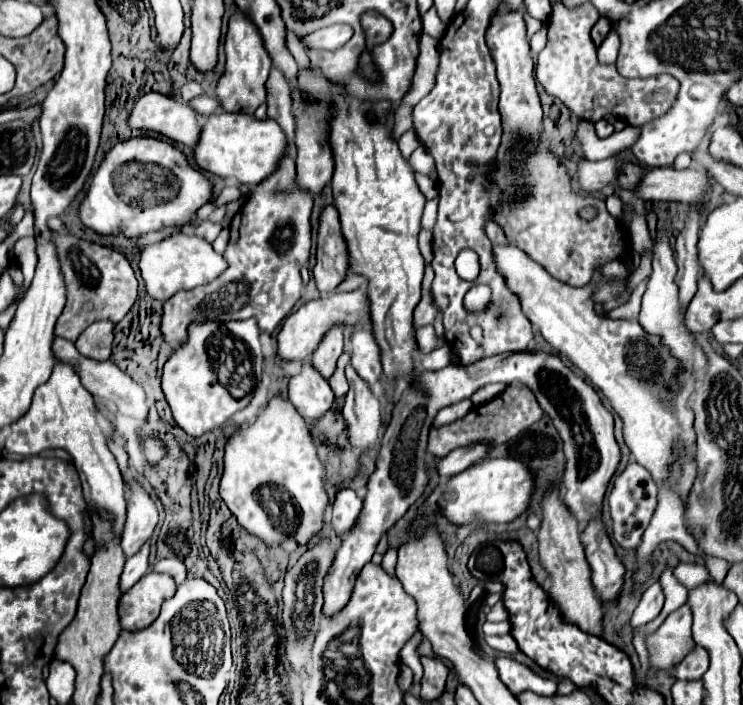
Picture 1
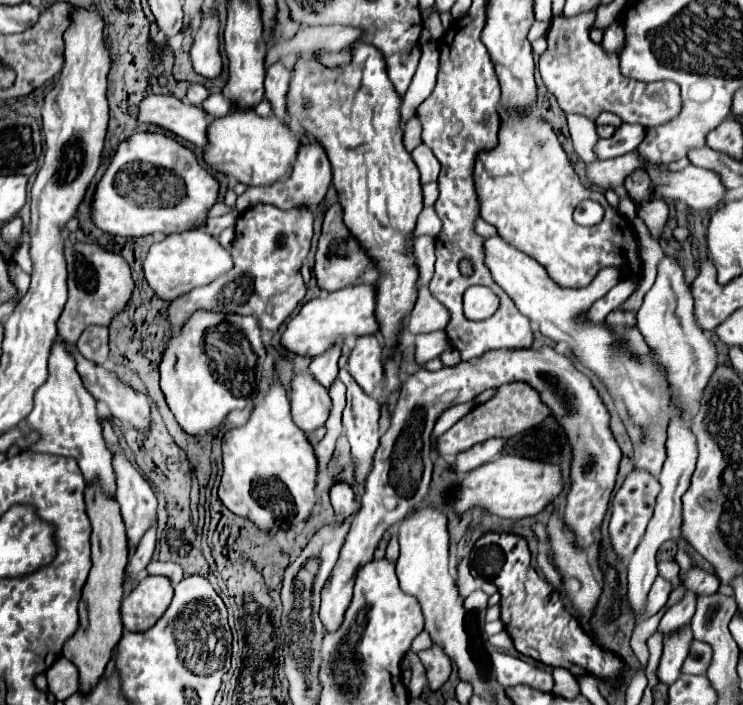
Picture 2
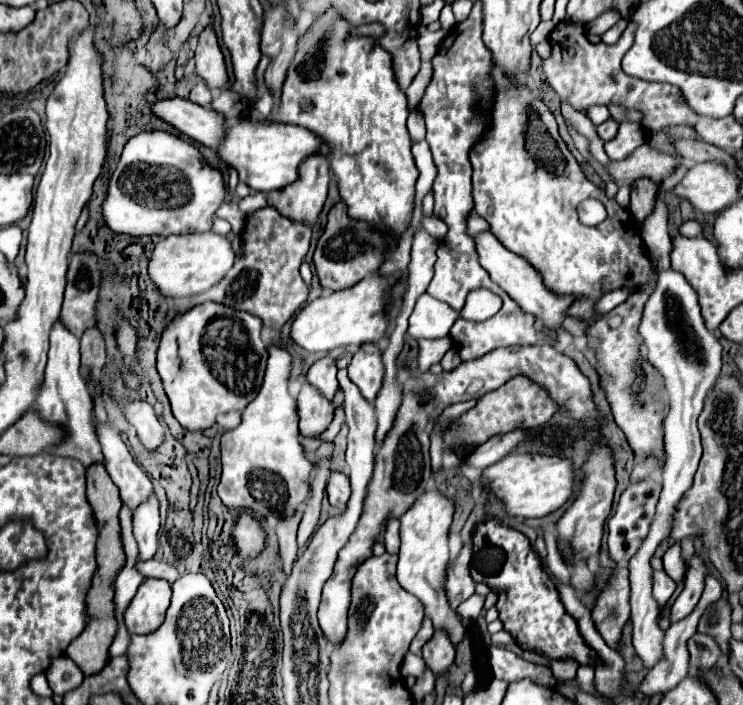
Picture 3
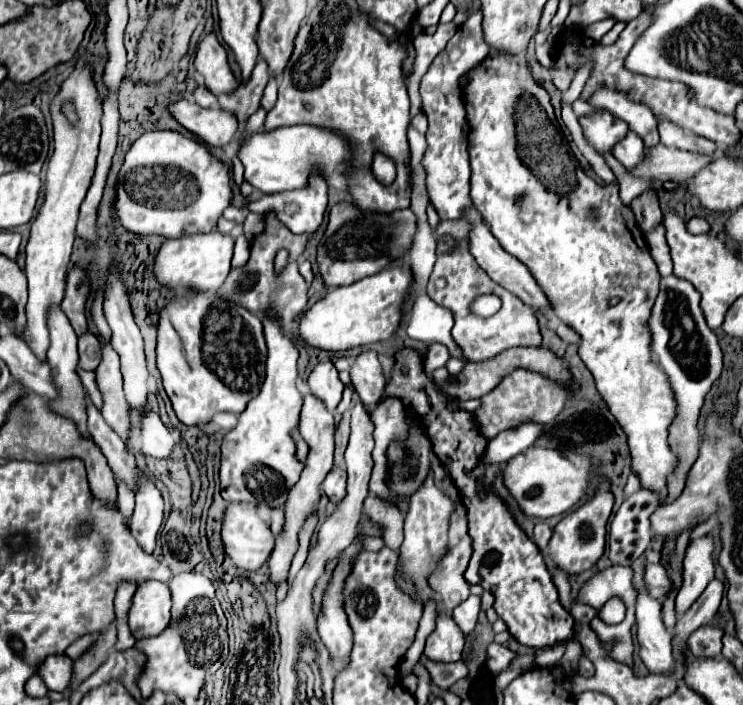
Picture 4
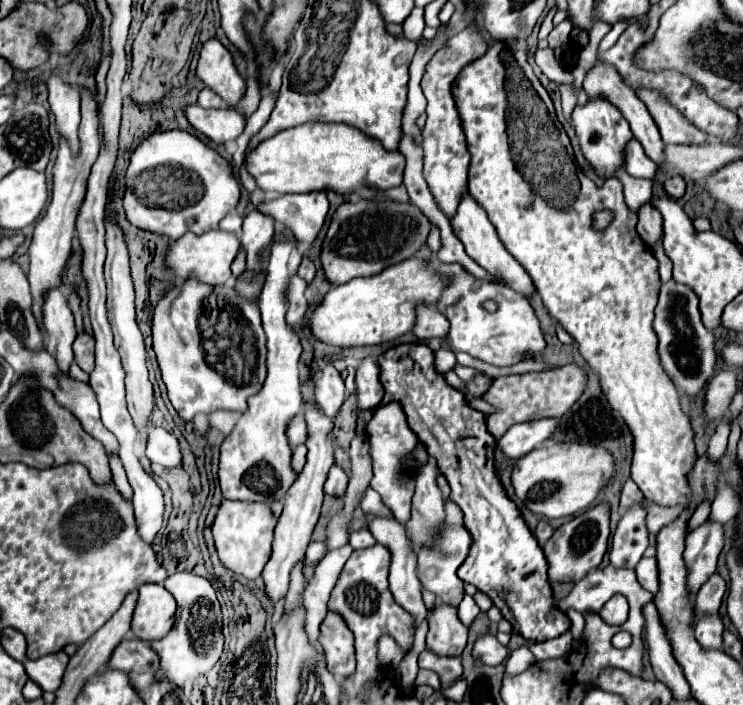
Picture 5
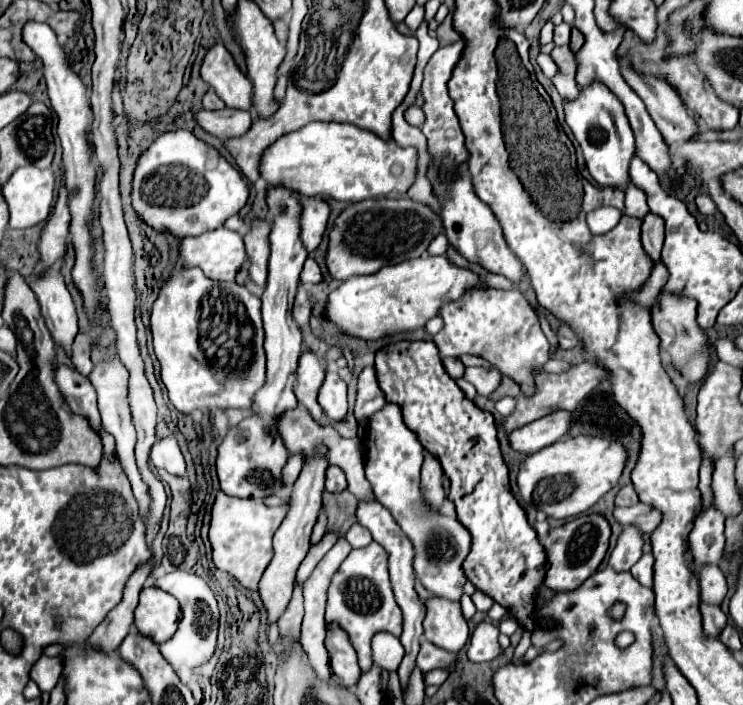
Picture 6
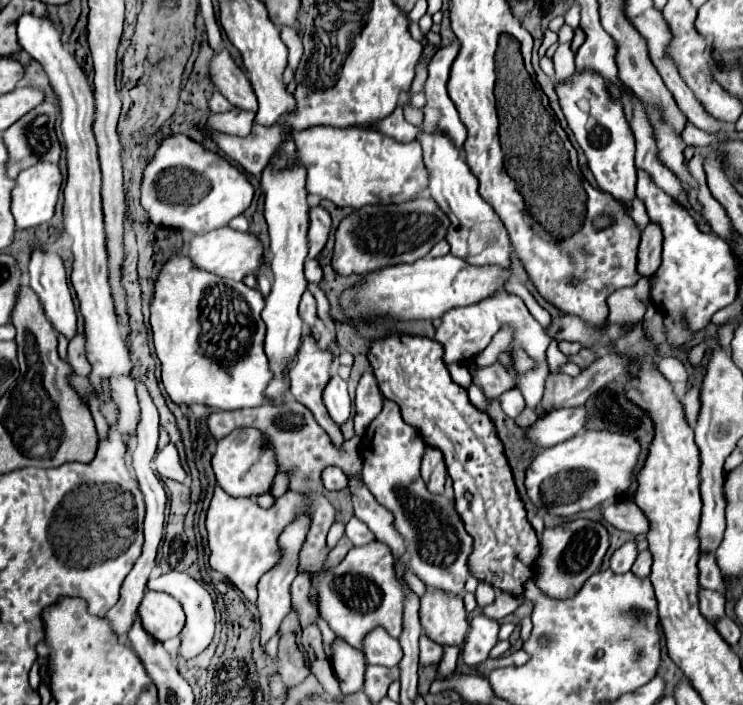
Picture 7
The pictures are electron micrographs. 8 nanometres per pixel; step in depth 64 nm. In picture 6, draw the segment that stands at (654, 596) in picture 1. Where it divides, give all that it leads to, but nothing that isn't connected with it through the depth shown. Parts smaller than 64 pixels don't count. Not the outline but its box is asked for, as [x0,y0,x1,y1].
[632,554,654,588]

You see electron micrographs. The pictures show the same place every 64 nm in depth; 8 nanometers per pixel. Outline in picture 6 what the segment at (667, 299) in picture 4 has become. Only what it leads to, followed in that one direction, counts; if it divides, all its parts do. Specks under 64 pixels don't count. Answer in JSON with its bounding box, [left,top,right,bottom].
[652,292,710,384]

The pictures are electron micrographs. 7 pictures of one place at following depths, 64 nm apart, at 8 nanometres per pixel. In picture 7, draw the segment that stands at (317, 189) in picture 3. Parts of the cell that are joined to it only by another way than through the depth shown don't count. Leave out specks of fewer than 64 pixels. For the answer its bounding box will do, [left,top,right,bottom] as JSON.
[308,206,330,258]

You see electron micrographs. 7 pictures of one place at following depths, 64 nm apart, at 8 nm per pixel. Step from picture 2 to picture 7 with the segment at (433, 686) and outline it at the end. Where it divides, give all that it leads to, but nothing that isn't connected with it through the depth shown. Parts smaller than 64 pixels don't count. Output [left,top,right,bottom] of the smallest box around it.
[420,590,468,646]

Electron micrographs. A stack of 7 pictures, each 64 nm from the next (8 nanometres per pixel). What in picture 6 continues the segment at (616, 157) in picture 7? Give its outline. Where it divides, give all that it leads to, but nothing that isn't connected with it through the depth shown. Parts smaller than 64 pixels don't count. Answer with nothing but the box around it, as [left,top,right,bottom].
[564,84,634,188]

